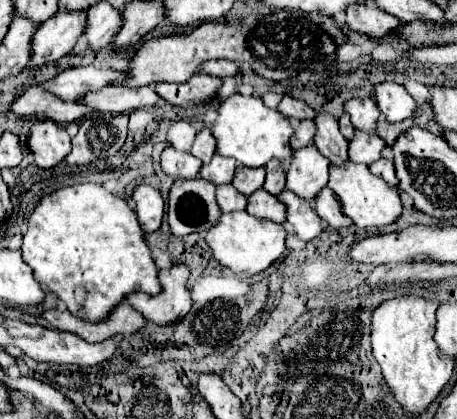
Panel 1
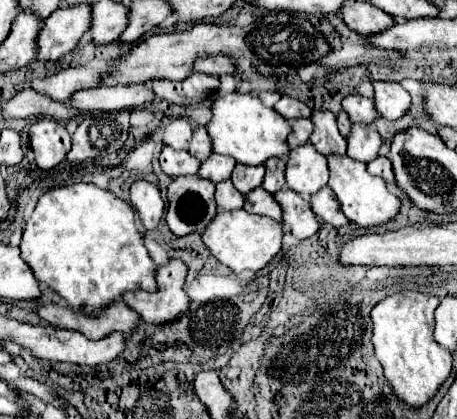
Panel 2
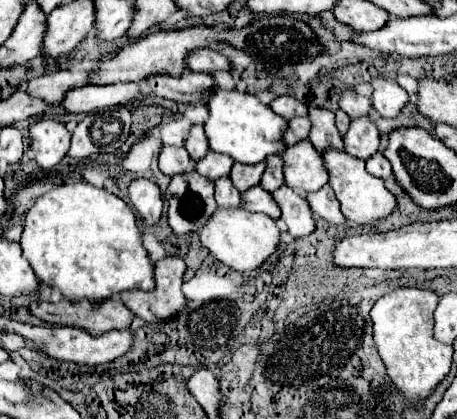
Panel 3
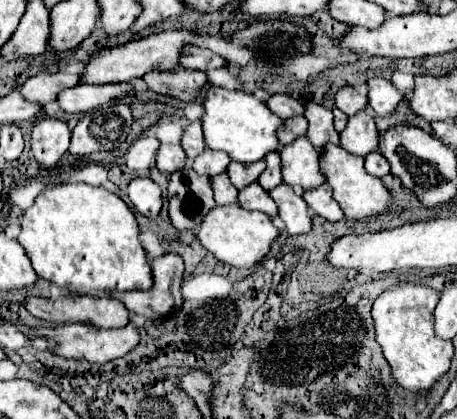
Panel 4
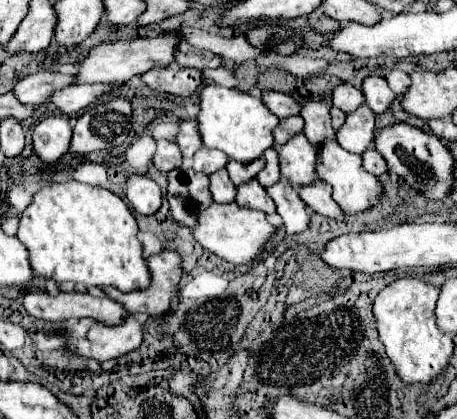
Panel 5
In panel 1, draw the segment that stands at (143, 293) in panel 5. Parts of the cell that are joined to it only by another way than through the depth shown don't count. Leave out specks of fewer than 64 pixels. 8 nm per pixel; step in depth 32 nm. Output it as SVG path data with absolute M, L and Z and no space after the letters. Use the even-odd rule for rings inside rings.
M178 262L170 270L160 270L160 284L164 288L160 294L148 296L144 292L136 292L128 296L128 304L152 324L174 324L182 320L192 308L192 298L186 282L188 268Z

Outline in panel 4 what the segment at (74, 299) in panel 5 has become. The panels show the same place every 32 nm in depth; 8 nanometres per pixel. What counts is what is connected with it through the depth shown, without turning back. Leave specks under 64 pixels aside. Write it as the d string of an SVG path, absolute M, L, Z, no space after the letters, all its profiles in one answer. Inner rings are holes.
M62 296L56 302L48 298L28 298L26 310L46 322L82 322L100 330L122 328L130 322L130 312L120 300L104 296L104 298L88 298L80 296L80 300L72 300L72 296Z

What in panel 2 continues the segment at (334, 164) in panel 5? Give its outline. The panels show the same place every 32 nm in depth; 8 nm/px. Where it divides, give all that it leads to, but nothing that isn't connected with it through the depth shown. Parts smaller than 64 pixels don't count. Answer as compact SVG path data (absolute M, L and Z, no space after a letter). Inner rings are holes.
M328 156L328 168L330 168L328 186L334 190L346 218L350 222L354 222L356 226L360 226L360 228L382 226L398 214L398 210L402 206L400 198L386 188L384 180L380 180L378 176L372 176L366 170L366 164L360 164L348 156Z

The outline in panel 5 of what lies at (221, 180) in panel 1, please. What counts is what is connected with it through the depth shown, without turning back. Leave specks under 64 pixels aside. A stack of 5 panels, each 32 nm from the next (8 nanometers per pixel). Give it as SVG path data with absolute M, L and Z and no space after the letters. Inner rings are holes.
M204 146L200 152L196 152L192 168L196 172L202 172L202 174L210 176L210 174L222 170L226 164L228 164L228 156L224 152L216 152L216 150L210 150L210 148Z

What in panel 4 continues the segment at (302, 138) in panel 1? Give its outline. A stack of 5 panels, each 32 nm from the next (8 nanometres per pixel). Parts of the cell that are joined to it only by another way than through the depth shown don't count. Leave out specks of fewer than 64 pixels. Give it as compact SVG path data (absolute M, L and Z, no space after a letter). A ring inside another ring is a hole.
M294 116L294 118L288 118L284 122L284 128L280 128L280 144L290 144L294 142L296 138L304 136L308 130L308 120L304 116Z

